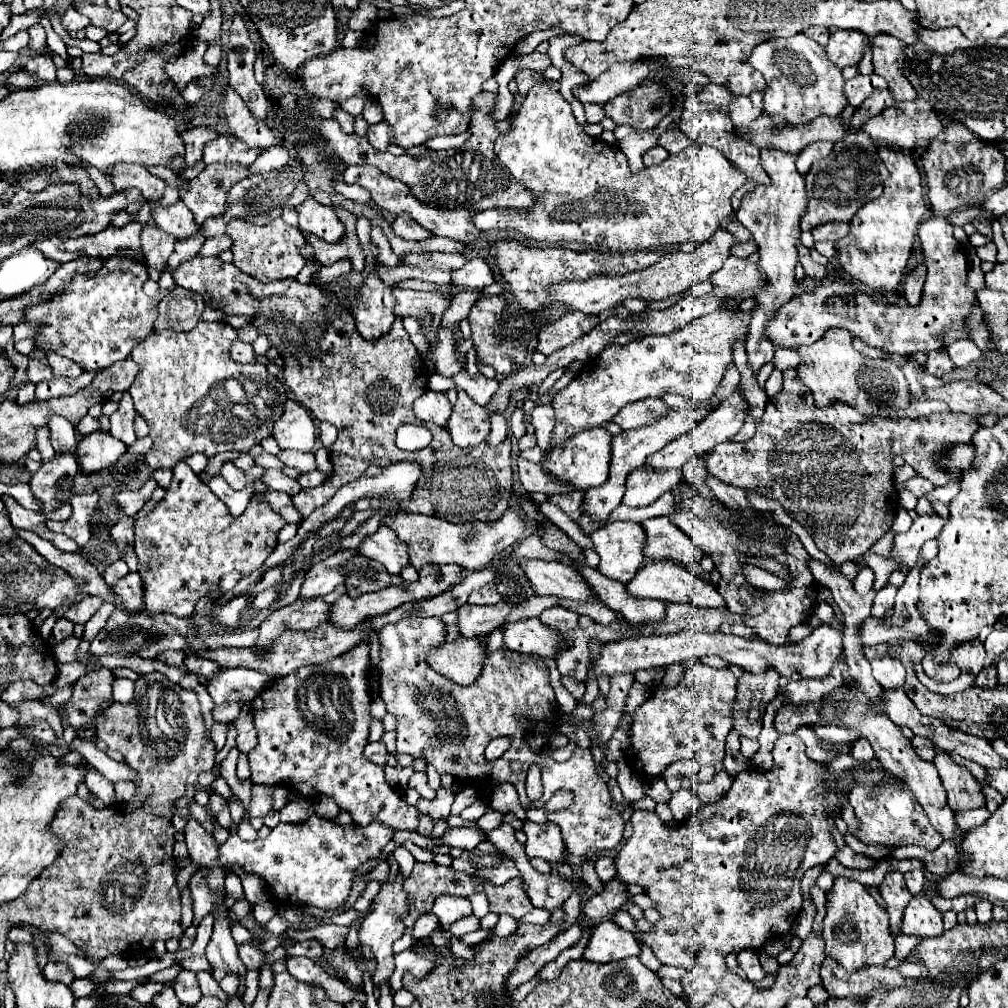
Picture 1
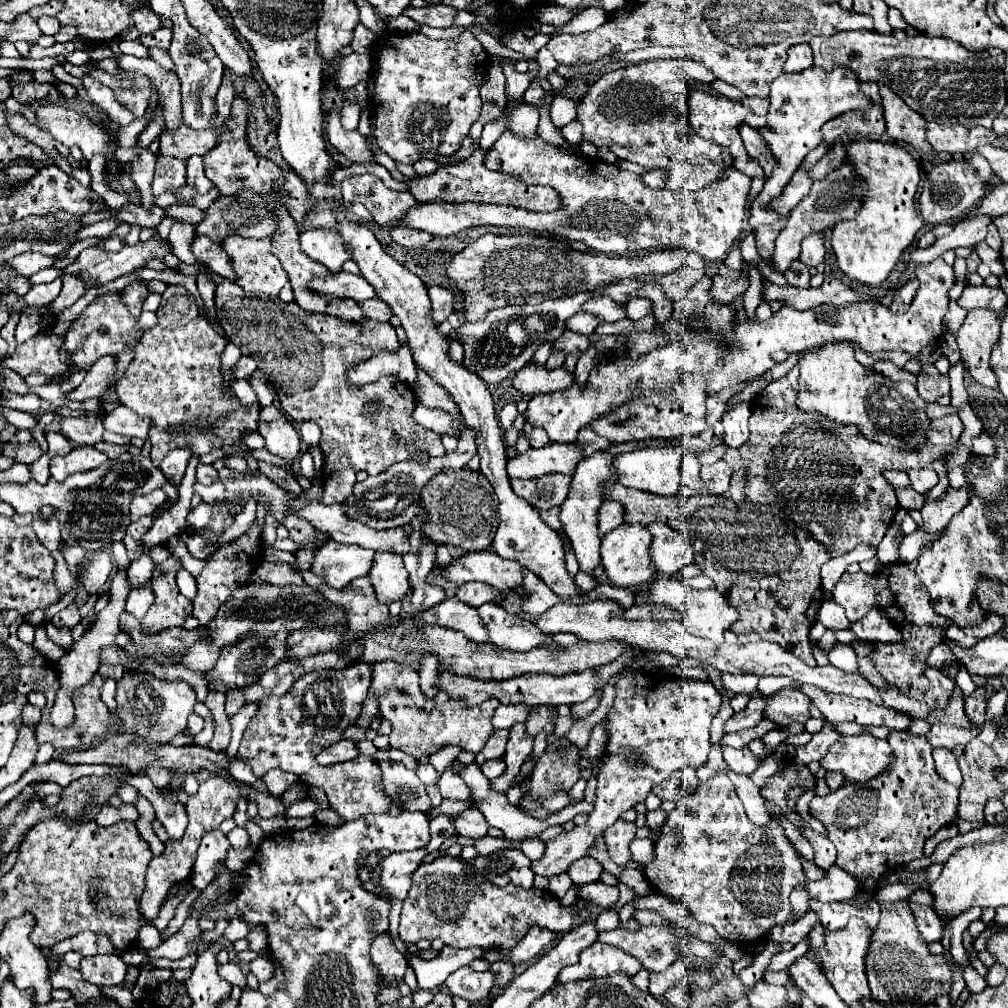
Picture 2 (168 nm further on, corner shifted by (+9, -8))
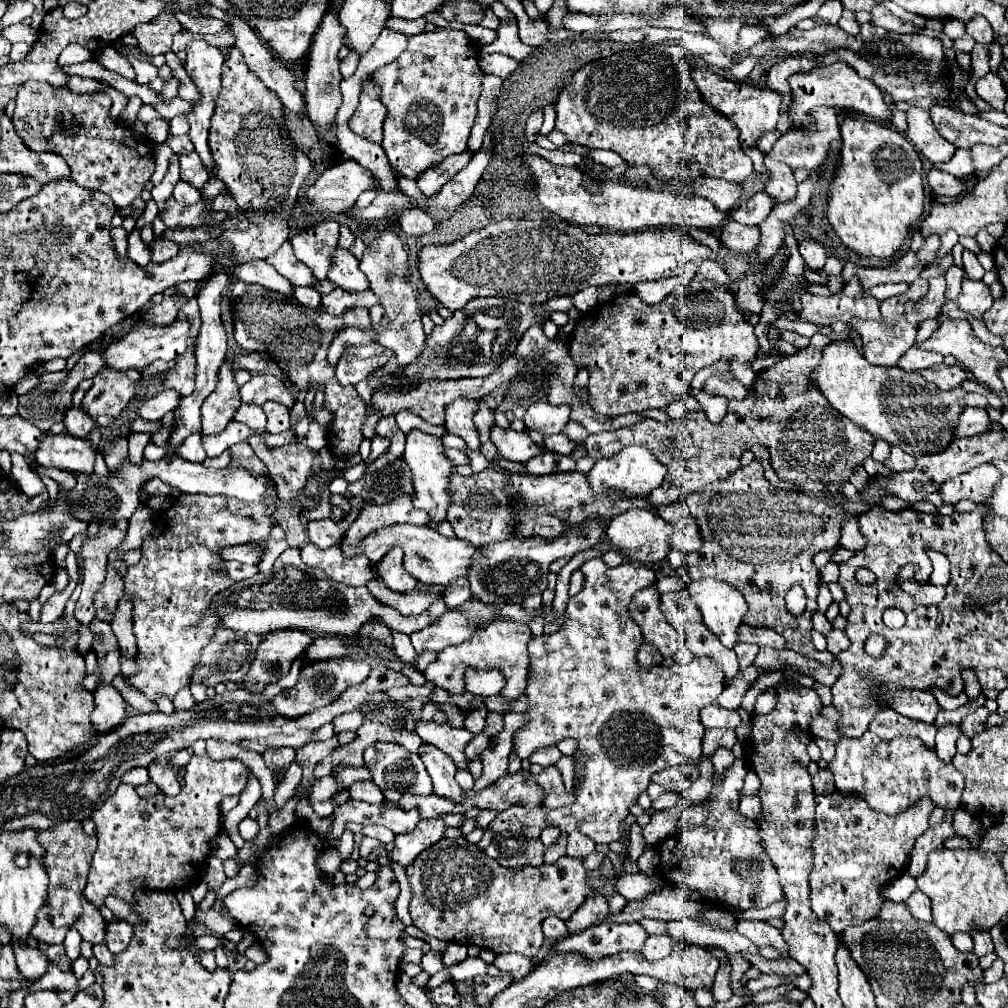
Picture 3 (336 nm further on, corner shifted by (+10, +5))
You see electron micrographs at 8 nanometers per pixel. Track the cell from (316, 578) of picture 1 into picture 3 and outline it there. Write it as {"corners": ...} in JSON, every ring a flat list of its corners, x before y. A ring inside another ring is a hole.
{"corners":[[398,495,386,505,370,505,362,509,358,519,346,531,346,537,340,541,342,557,354,559,362,555,362,541,370,533,396,523,412,523,412,525,426,525,428,513,418,511,412,507,412,495]]}

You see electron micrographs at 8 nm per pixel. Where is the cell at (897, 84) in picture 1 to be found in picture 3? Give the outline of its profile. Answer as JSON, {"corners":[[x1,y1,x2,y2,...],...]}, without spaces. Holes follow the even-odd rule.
{"corners":[[910,107,906,111,906,121,908,121,908,129,906,129,906,137,914,143,916,149,920,149,932,163,942,163,948,161,956,147,950,145,946,139,942,139,942,135,938,135,934,129,934,125,930,125,930,113,926,113,926,109,920,107]]}

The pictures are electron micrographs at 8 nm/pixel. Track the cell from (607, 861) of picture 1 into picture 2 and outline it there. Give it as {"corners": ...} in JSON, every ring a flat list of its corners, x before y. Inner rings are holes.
{"corners":[[583,856,579,860,575,860,571,866,569,866,569,876,573,878,575,884,589,884,589,882,597,882,601,872,603,872,603,866,591,858,591,856]]}

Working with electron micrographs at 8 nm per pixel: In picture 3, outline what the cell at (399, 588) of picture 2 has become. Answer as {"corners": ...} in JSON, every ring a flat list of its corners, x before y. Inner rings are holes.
{"corners":[[390,549,382,561,378,561,378,575,384,581,384,585,398,593,408,593,418,585,418,579,412,577,402,563,402,549]]}

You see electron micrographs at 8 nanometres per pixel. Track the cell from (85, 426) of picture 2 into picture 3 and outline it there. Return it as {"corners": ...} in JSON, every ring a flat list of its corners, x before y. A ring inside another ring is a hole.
{"corners":[[102,369,92,377,92,387,82,399,84,411,96,419,100,415,116,417,128,405,136,393,136,381,140,373,136,371,114,371]]}

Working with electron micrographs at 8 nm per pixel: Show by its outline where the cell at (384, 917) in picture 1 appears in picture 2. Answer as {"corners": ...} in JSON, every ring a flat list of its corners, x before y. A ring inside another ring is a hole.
{"corners":[[425,848,413,850,413,852,393,852,383,858,383,876,381,882,374,884,371,882,362,883,369,892,375,892,375,888,385,888,391,898,403,900,411,888,411,874,421,866,423,858,429,852]]}

